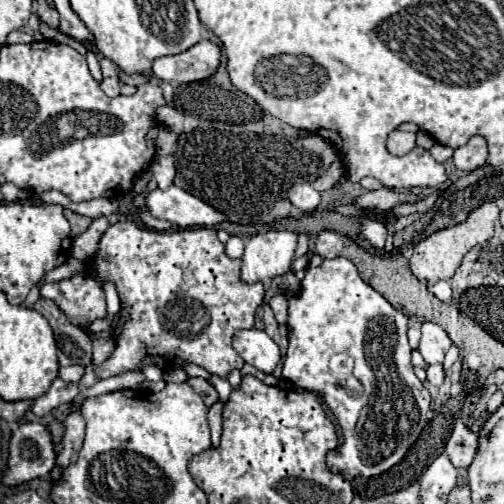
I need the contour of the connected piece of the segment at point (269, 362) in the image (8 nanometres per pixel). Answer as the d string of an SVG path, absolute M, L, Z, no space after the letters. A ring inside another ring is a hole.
M257 328L235 332L233 348L245 362L255 366L257 370L263 370L265 374L271 374L281 360L279 346L263 330Z

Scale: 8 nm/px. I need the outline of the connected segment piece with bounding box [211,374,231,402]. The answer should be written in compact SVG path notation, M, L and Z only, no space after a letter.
M211 374L211 382L213 382L215 390L219 392L219 398L221 398L223 402L227 402L227 398L229 398L229 394L231 394L231 384L229 384L225 378L213 376L213 374Z

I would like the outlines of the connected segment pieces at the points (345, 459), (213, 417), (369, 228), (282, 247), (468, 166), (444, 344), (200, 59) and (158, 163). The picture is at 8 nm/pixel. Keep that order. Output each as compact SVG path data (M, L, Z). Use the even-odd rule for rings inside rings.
M343 256L323 260L319 268L309 266L305 270L305 278L299 282L299 288L295 292L283 288L281 296L285 296L289 304L287 328L291 334L283 362L283 378L291 380L303 390L317 392L317 396L321 396L321 400L329 406L343 430L343 444L329 452L327 468L335 474L345 476L347 480L353 480L357 476L371 478L387 472L401 462L401 458L419 438L423 426L427 424L429 412L429 392L413 374L411 346L407 340L409 318L401 310L393 308L377 290L365 284L353 262ZM339 352L345 352L355 360L353 376L357 378L361 388L349 388L345 380L335 378L329 372L329 358Z
M217 400L209 408L209 428L211 428L211 438L215 446L219 444L219 438L221 438L221 412L223 412L223 402Z
M365 218L361 224L361 234L379 250L385 248L385 240L387 240L387 228L385 224L379 224L377 220L369 220Z
M269 230L251 236L245 244L241 278L245 282L259 282L285 274L291 268L295 248L297 234L289 230Z
M481 136L471 138L465 146L457 148L453 154L453 162L457 170L471 172L487 164L487 142Z
M423 322L421 326L421 342L419 342L419 352L427 364L437 364L443 362L447 350L449 350L449 336L443 328L439 328L433 322Z
M201 40L193 48L177 56L157 58L153 64L153 76L161 80L177 80L177 82L199 82L207 80L217 72L221 58L221 48L211 40Z
M155 156L153 164L151 164L151 172L153 172L153 178L157 180L157 186L161 190L169 188L173 184L173 178L175 178L175 164L173 164L173 156Z

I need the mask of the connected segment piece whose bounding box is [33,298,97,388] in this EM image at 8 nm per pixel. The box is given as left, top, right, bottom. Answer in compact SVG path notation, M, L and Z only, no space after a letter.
M39 298L33 304L33 310L39 312L41 316L45 316L53 330L53 336L55 336L57 348L59 348L59 364L61 366L71 366L71 364L85 366L87 372L79 386L81 388L93 386L97 382L97 376L91 366L91 338L89 338L89 334L85 330L73 326L53 300Z

